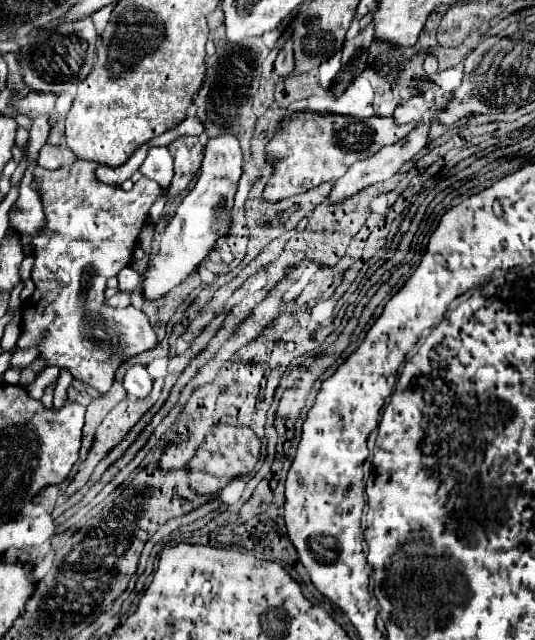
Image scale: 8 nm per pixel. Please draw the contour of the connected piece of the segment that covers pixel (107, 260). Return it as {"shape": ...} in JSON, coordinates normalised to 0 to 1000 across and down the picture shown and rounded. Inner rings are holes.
{"shape":[[[338,211],[316,223],[312,233],[327,252],[327,273],[312,298],[282,280],[260,280],[245,298],[189,286],[181,283],[181,258],[174,252],[148,252],[110,267],[92,267],[73,258],[62,264],[84,330],[84,355],[73,358],[58,377],[65,402],[58,436],[69,452],[43,480],[32,542],[50,545],[69,539],[92,570],[125,573],[140,592],[193,614],[207,608],[215,577],[237,558],[293,539],[293,523],[275,492],[264,483],[256,483],[256,492],[215,492],[215,483],[193,477],[193,455],[200,436],[245,411],[282,320],[297,308],[308,314],[335,308],[350,298],[353,286],[368,280],[379,252],[379,230],[368,214]],[[114,420],[129,427],[129,441],[110,445],[107,427]]]}

